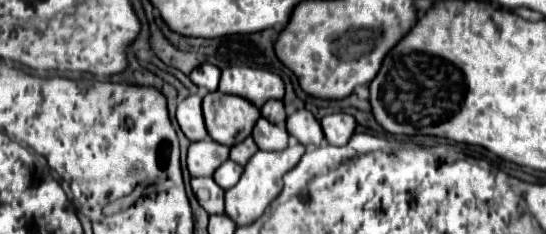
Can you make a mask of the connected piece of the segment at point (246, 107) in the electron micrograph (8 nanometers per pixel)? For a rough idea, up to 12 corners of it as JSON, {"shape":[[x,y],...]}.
{"shape":[[223,92],[205,94],[209,136],[235,146],[261,118],[255,104]]}

